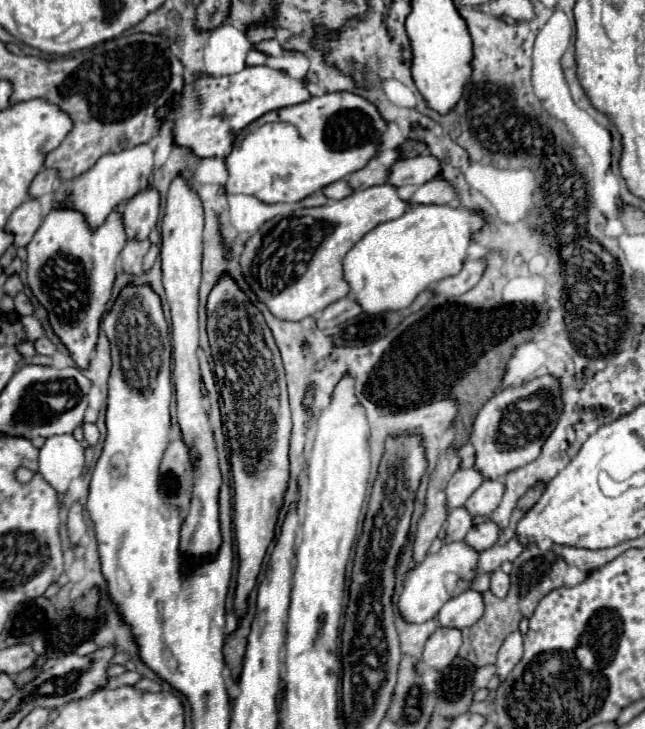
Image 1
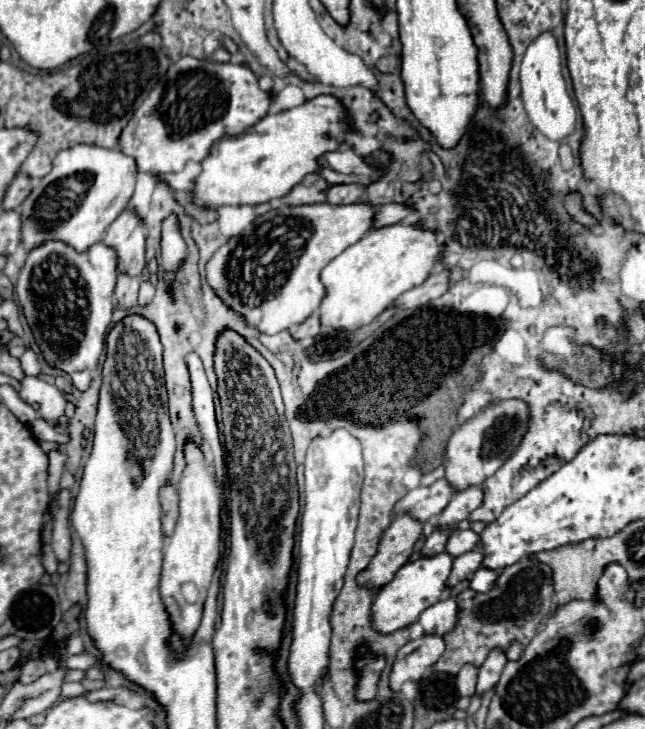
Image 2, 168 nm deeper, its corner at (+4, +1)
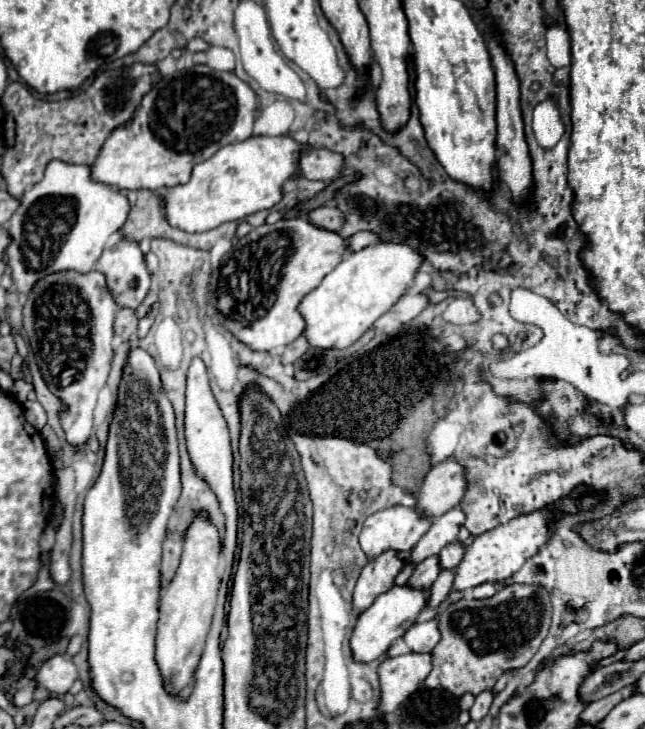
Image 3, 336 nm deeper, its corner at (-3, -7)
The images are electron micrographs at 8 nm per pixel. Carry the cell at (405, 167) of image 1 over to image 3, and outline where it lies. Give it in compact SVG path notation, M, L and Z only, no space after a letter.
M307 146L307 152L301 154L299 160L299 174L307 180L323 180L329 182L337 178L343 170L343 156L331 150L317 150Z

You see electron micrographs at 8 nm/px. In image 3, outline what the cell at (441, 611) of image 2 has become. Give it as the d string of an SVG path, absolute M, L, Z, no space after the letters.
M433 618L429 622L417 622L413 624L403 640L407 642L407 646L413 652L431 652L435 648L435 644L439 642L439 620Z

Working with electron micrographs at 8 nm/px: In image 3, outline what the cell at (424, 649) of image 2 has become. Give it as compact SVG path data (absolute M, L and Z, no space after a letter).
M409 652L403 656L387 658L379 666L379 680L381 680L381 700L379 710L393 712L403 706L415 692L421 682L431 672L431 654L417 654Z

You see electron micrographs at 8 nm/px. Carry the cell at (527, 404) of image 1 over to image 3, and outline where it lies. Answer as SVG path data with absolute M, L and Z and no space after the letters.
M447 458L429 470L415 506L425 516L435 518L459 506L465 492L467 472L463 472L463 466L457 460Z

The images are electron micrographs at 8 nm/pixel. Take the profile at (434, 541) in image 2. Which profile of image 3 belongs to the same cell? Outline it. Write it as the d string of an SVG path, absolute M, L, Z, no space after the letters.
M429 556L427 560L417 564L417 568L415 568L415 572L413 572L413 576L409 578L407 584L413 586L413 588L429 588L437 580L439 572L441 572L439 558L437 556Z

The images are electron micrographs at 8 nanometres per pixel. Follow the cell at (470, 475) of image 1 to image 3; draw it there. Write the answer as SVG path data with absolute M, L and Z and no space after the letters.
M393 506L365 520L359 544L369 558L385 550L411 550L427 528L431 528L431 518L421 514L415 506Z

